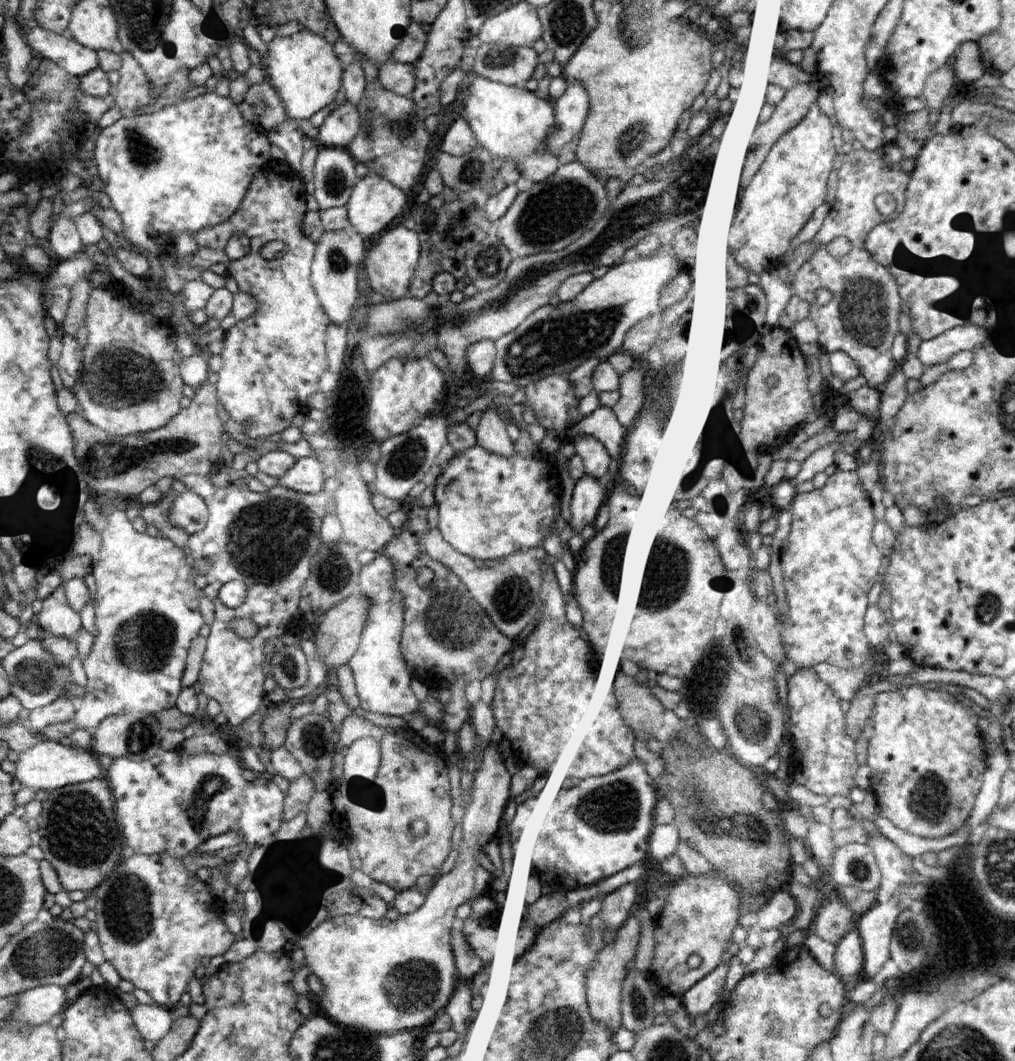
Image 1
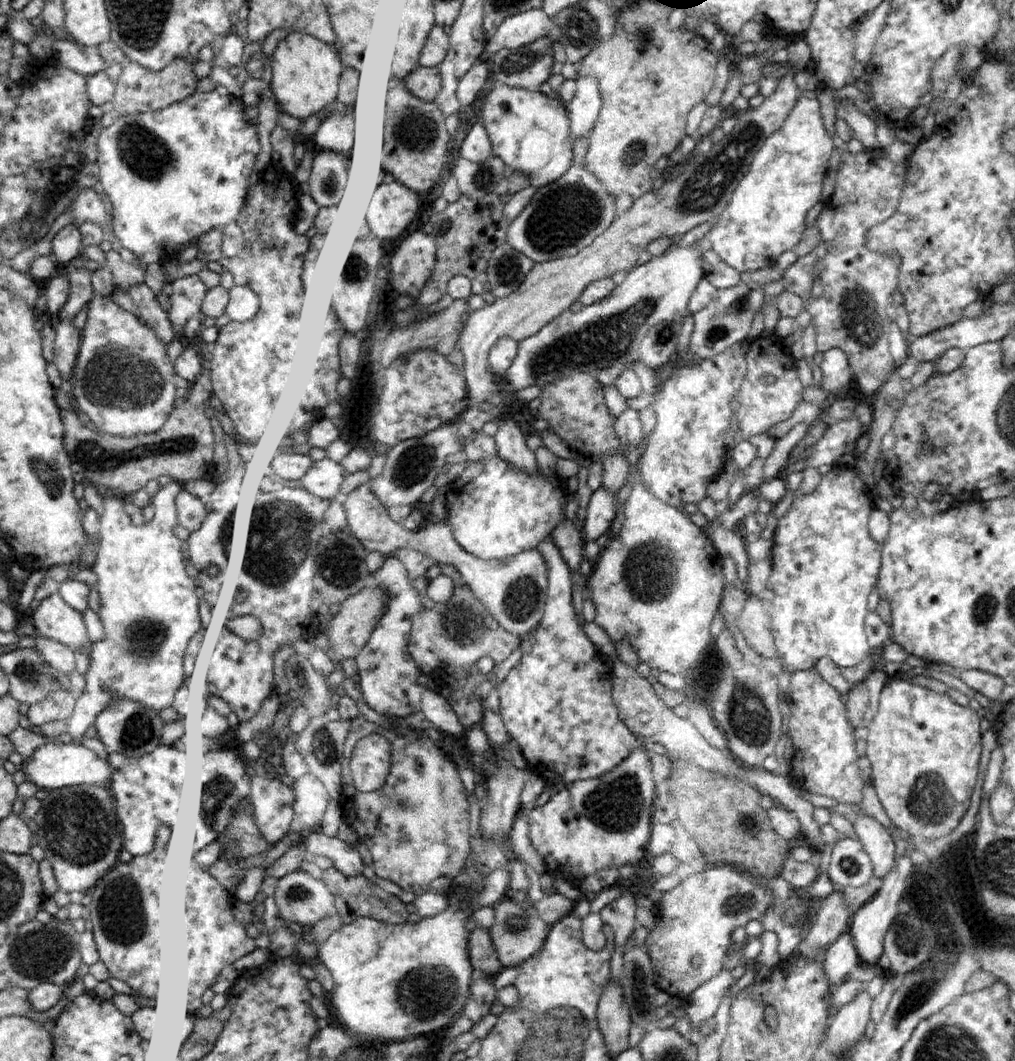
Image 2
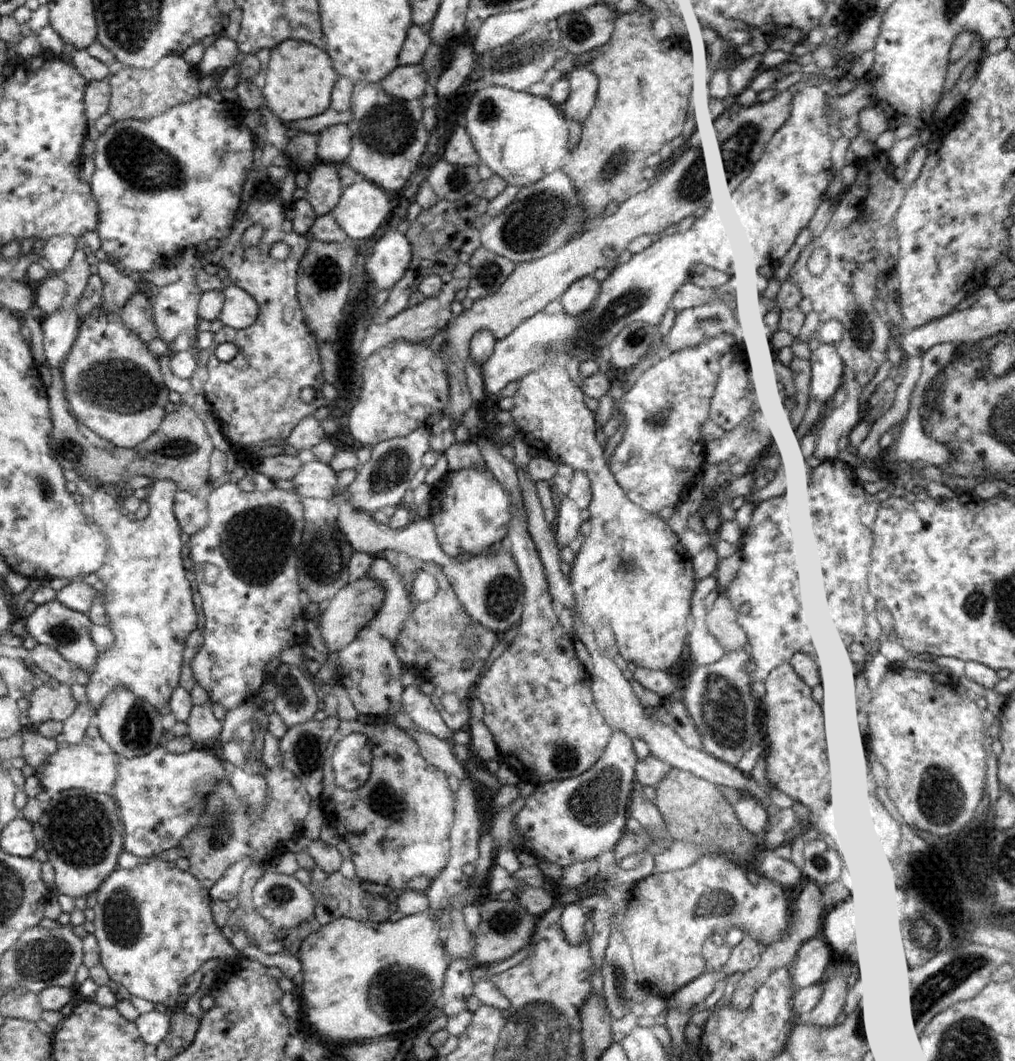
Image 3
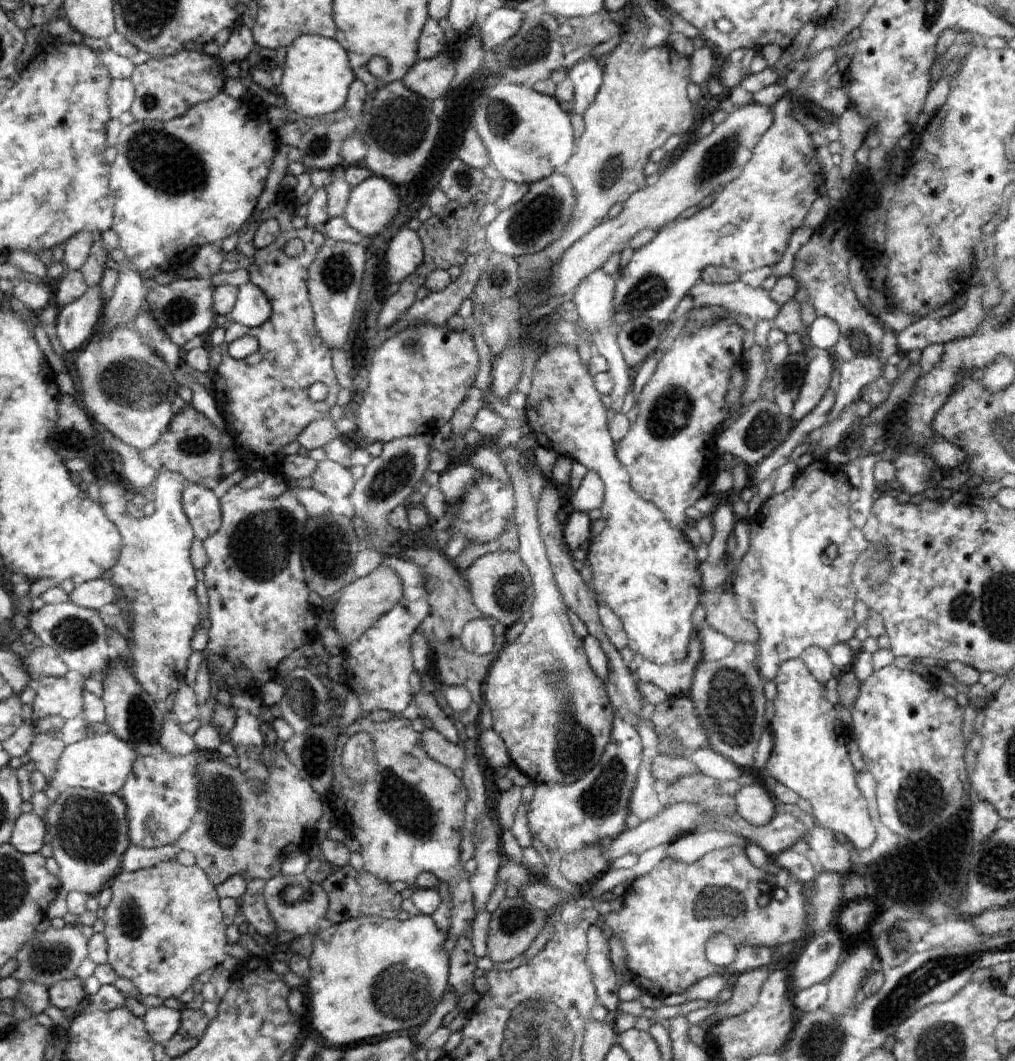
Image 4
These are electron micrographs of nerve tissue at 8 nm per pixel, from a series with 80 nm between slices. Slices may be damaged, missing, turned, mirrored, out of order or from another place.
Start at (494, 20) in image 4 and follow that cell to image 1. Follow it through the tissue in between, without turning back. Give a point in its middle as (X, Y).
(521, 26)

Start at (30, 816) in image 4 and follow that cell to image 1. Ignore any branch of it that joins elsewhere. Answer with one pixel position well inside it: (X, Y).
(13, 840)

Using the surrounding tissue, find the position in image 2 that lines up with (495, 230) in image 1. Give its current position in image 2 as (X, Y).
(513, 235)

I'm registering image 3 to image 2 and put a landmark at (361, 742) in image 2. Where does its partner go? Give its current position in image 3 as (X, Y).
(345, 743)

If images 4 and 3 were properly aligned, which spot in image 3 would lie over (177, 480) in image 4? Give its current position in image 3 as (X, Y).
(167, 482)

